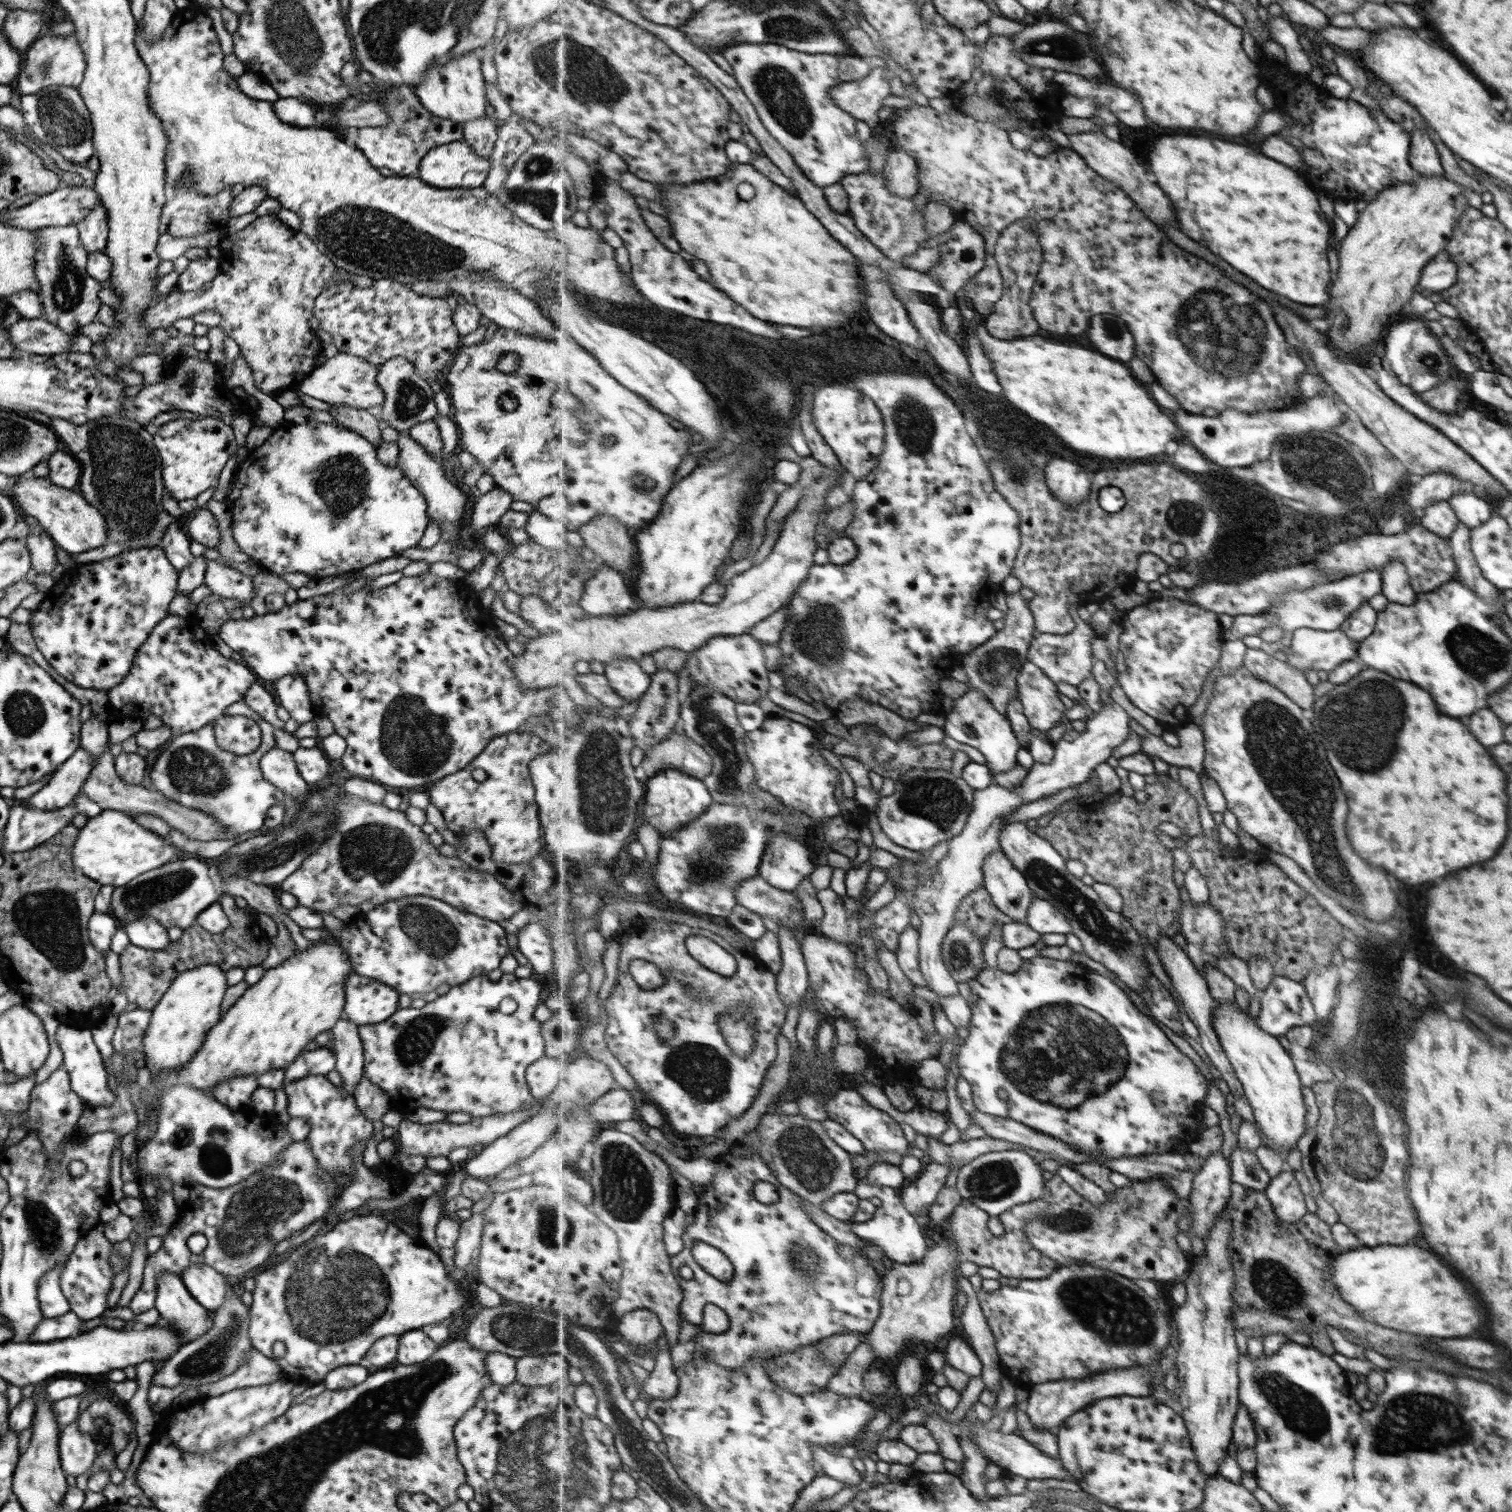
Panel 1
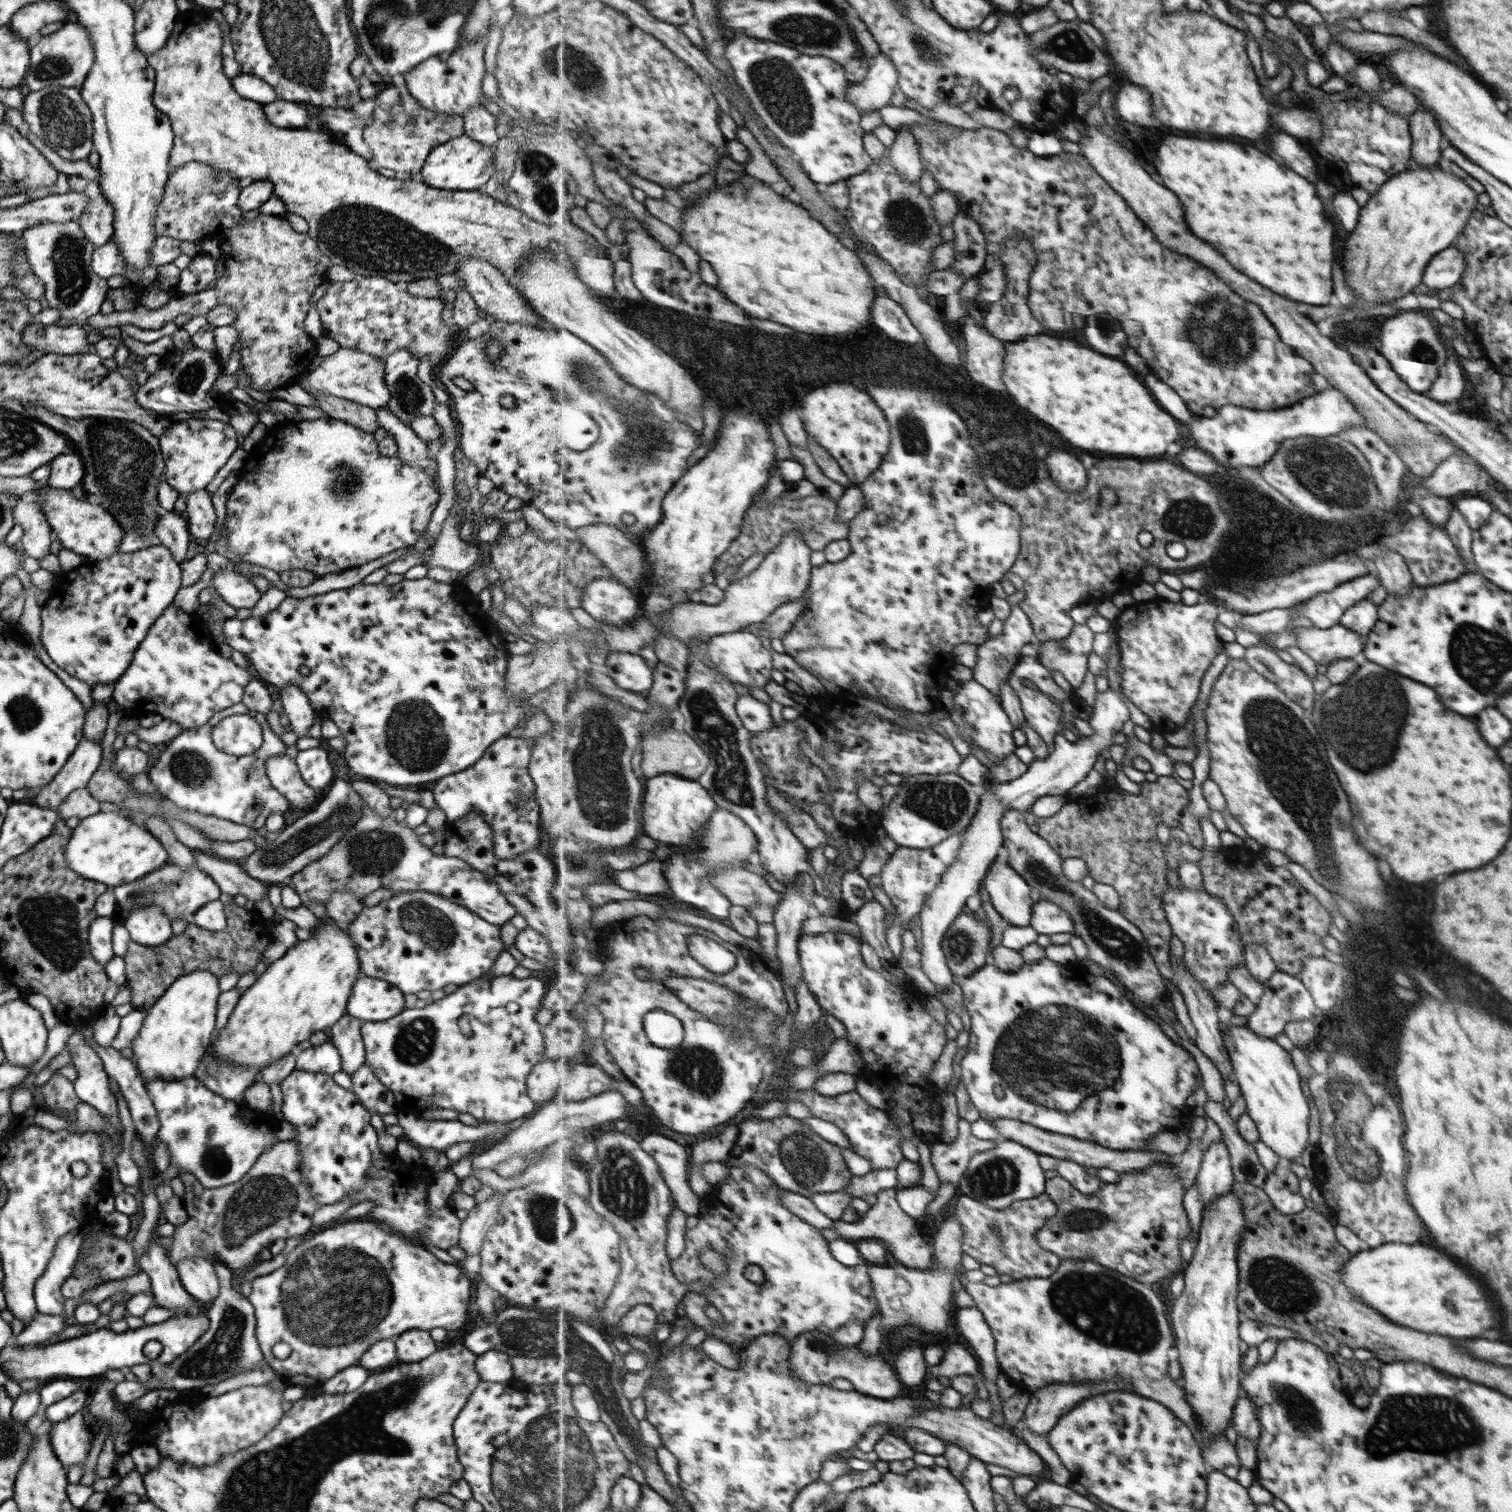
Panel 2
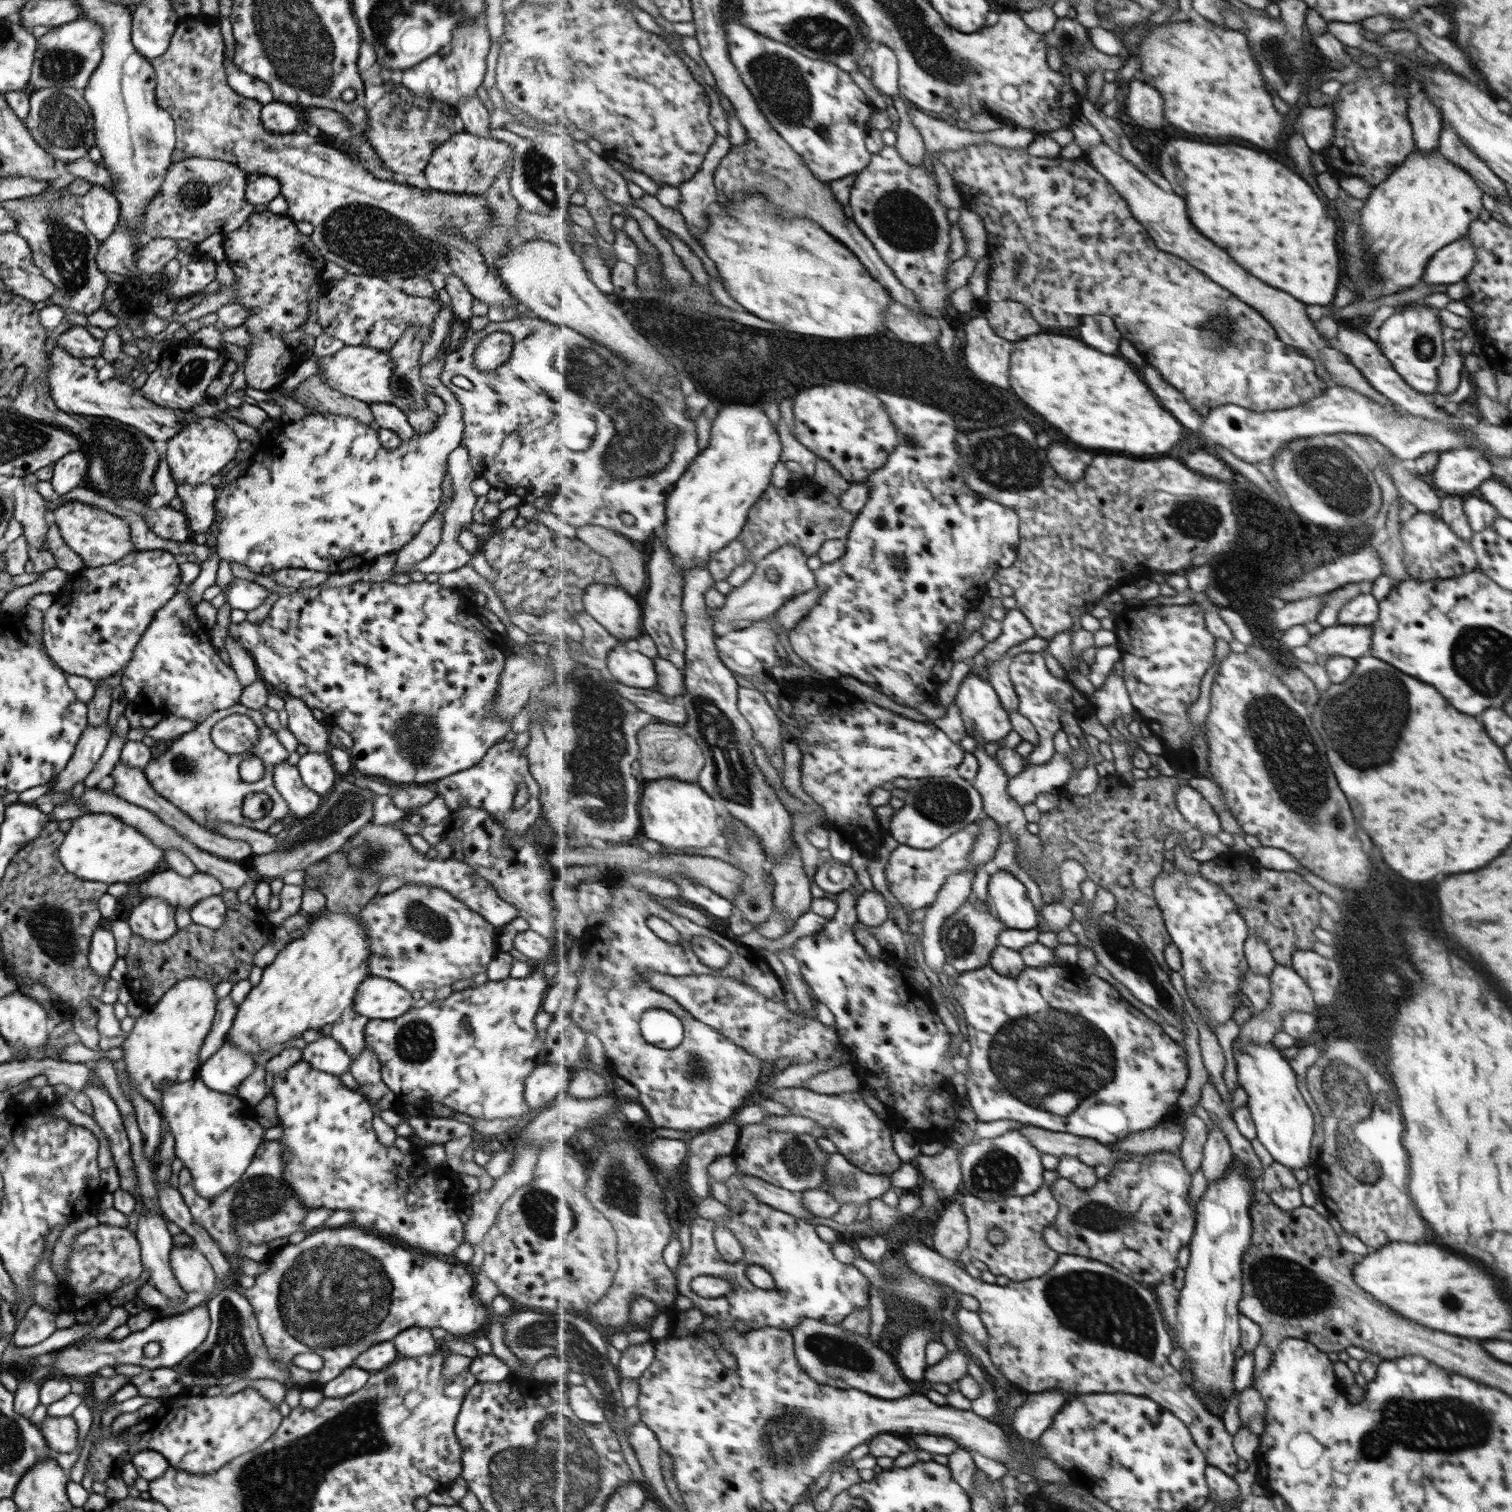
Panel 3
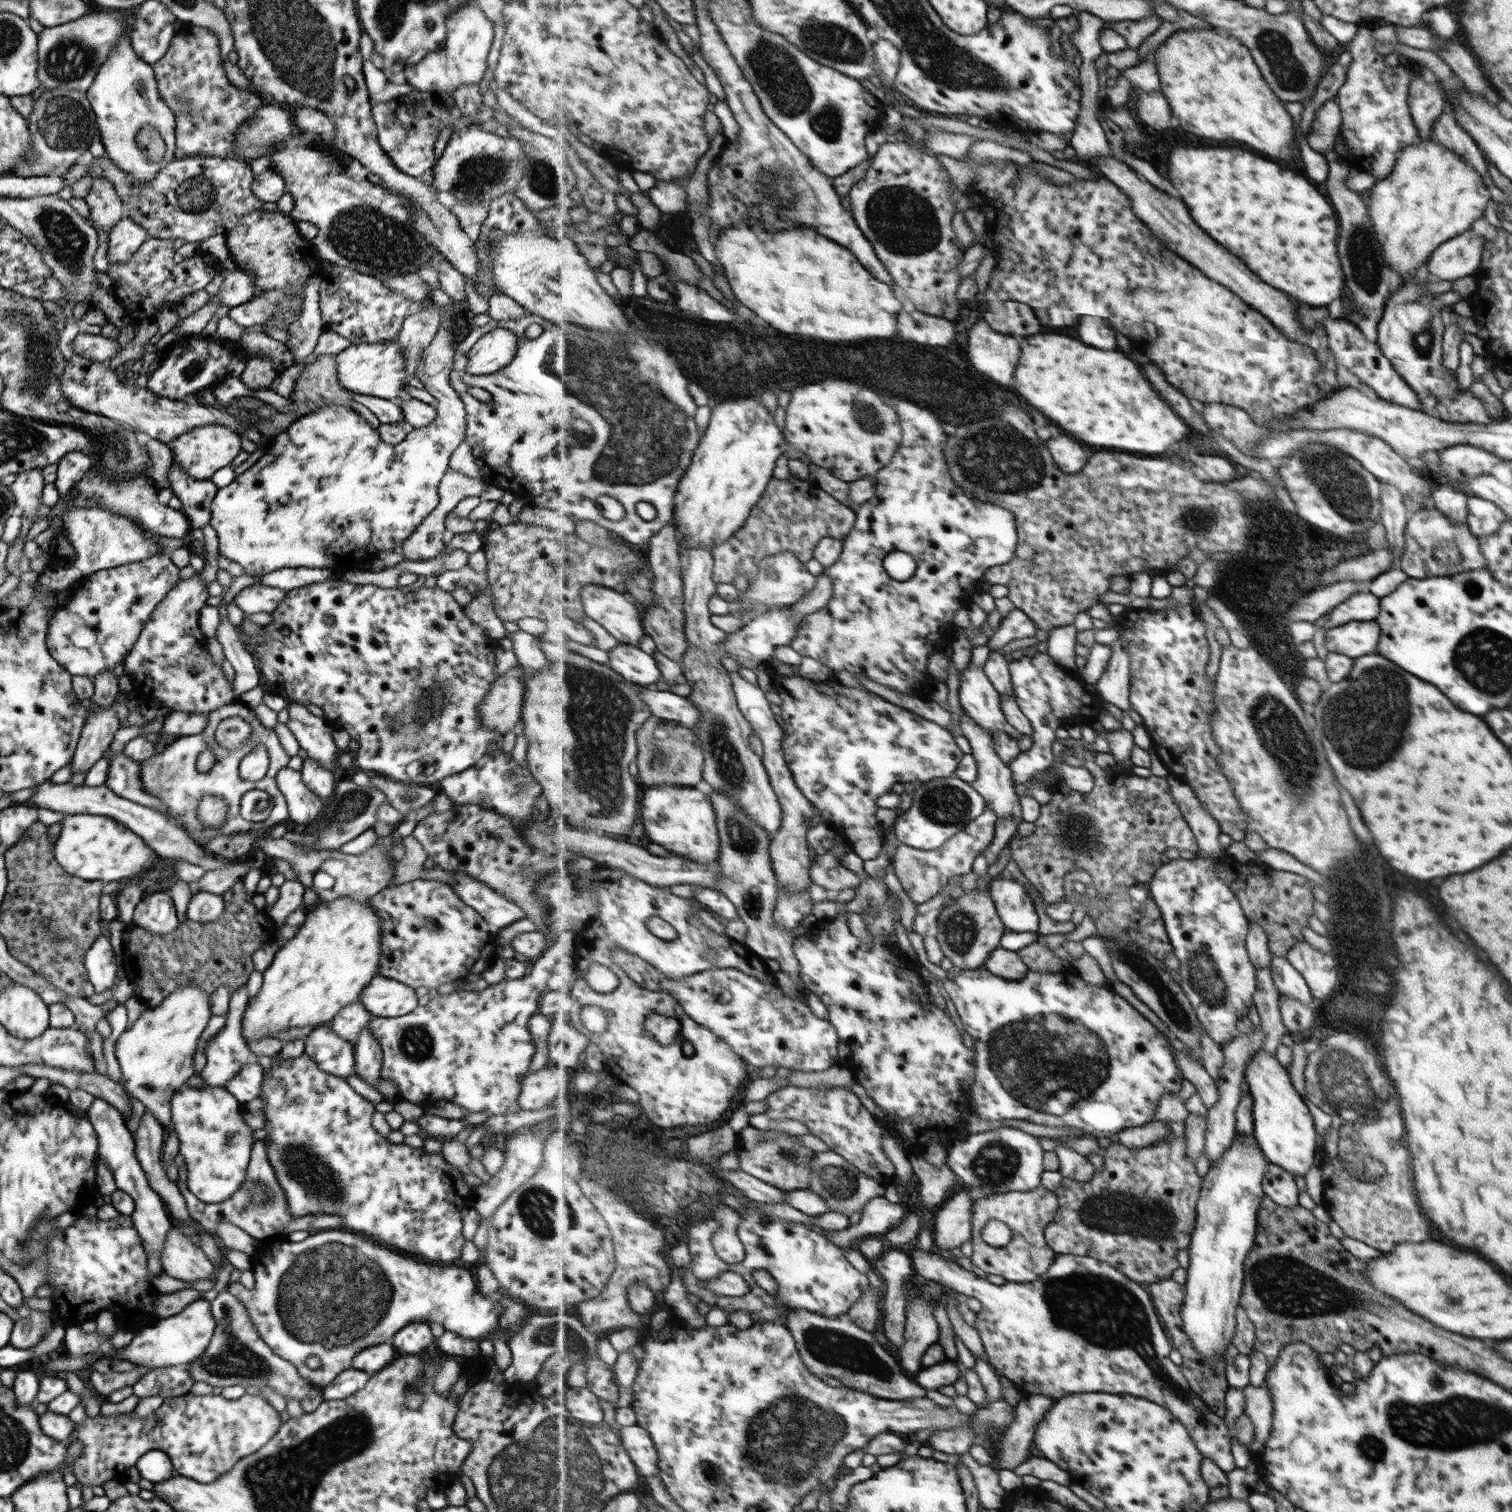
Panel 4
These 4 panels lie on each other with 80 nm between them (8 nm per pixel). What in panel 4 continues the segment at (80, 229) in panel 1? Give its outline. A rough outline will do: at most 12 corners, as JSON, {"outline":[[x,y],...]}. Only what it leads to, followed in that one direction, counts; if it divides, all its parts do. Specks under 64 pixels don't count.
{"outline":[[95,176],[83,198],[91,227],[108,232],[125,215],[113,185]]}

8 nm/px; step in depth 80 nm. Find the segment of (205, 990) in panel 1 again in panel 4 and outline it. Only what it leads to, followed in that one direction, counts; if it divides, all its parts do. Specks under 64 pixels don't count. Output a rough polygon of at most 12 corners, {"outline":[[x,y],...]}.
{"outline":[[177,987],[115,1041],[127,1092],[168,1135],[209,994]]}

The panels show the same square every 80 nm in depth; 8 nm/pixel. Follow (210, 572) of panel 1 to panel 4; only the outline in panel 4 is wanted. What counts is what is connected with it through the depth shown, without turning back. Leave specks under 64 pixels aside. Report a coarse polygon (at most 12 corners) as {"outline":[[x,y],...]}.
{"outline":[[259,583],[240,588],[233,604],[245,616],[272,614],[286,591]]}

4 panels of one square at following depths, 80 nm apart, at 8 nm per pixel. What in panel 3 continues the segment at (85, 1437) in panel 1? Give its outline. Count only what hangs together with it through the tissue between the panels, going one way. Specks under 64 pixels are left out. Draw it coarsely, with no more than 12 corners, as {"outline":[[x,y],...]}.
{"outline":[[71,1415],[46,1416],[39,1431],[55,1454],[78,1450]]}

